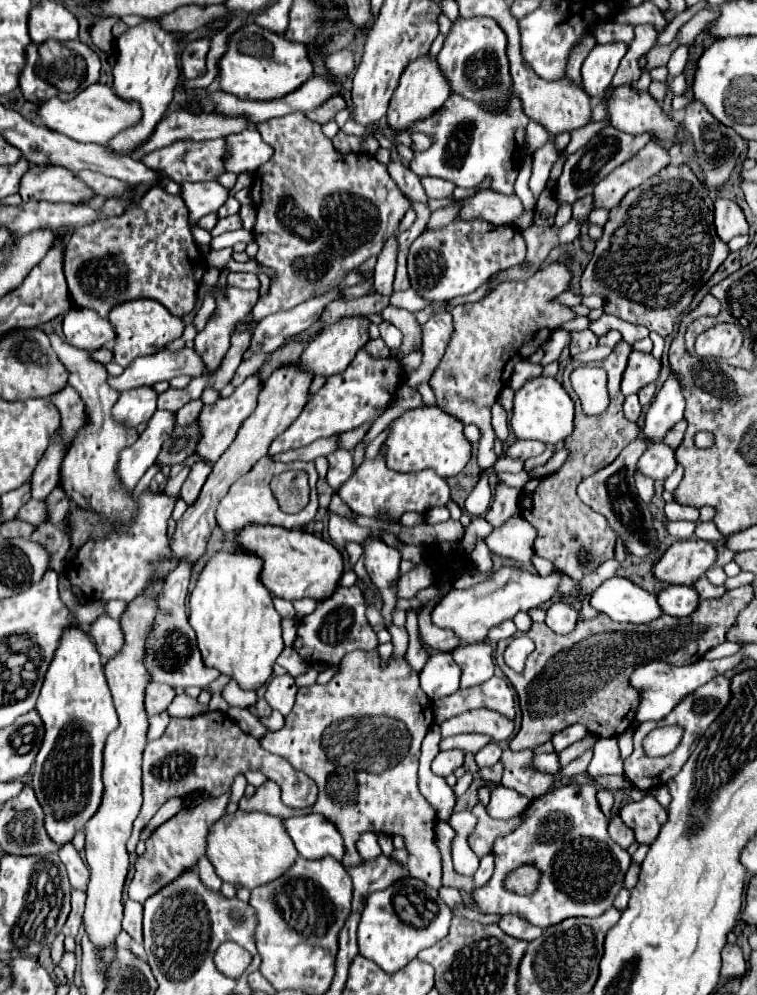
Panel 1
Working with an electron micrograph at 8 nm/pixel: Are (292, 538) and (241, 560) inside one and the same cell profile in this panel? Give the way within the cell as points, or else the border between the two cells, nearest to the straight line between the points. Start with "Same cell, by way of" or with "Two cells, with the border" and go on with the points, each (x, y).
Two cells, with the border (240, 547), (262, 558), (261, 580), (273, 593), (274, 597)

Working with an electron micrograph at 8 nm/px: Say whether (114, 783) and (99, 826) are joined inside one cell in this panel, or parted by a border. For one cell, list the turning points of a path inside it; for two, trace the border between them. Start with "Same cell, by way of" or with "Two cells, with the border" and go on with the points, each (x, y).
Same cell, by way of (109, 805)

